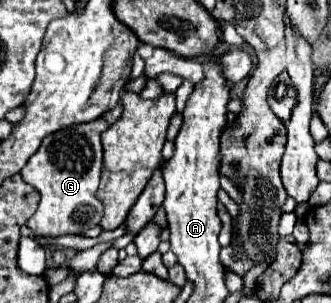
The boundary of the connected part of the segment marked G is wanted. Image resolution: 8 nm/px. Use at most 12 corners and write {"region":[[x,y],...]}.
{"region":[[104,118],[48,134],[22,168],[42,238],[100,224]]}

